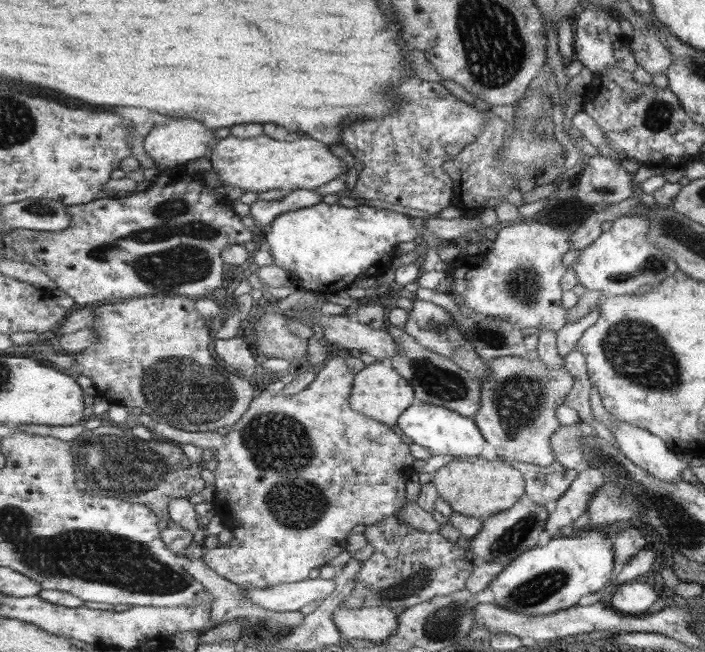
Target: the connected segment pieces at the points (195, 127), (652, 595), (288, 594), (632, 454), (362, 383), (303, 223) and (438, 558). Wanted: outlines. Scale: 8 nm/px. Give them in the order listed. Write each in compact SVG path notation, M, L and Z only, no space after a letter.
M167 117L165 122L156 124L146 136L145 151L155 160L159 170L185 165L189 160L197 160L206 156L210 158L212 148L219 142L213 132L215 128L205 126L205 123L192 118Z
M631 581L621 584L611 598L611 604L619 612L630 615L645 615L664 590L656 590L651 584Z
M307 579L301 582L271 586L267 588L250 588L241 586L246 595L259 606L275 612L297 612L303 606L324 601L337 588L337 581L333 579Z
M613 417L616 426L611 432L618 440L619 449L637 466L650 472L659 480L674 482L683 480L683 470L689 468L687 459L681 459L668 442L648 430L620 422Z
M377 360L358 372L354 379L354 389L350 395L351 406L369 418L386 424L398 426L399 419L417 401L414 386L388 362Z
M321 202L315 206L293 210L277 216L271 231L265 235L277 267L283 269L302 291L318 294L346 291L359 276L379 276L396 265L398 244L417 240L419 232L407 215L369 205L345 207L337 203Z
M398 513L384 518L381 523L377 522L377 524L369 526L365 536L374 547L374 552L364 562L362 571L356 576L357 586L345 599L343 605L348 607L382 606L391 609L408 609L432 598L459 592L466 588L468 578L478 563L472 560L469 549L465 550L455 542L449 542L443 534L416 530L407 523L403 523L402 518L398 518Z

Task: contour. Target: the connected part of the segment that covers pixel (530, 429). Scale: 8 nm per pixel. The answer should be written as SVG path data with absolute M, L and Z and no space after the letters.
M505 356L487 363L491 374L481 383L481 406L474 416L475 422L487 439L496 449L497 456L507 457L509 462L519 461L539 466L549 466L556 461L550 438L561 427L557 418L557 408L564 404L567 395L572 391L575 377L568 372L566 364L561 368L549 368L541 358L529 360L527 357Z

